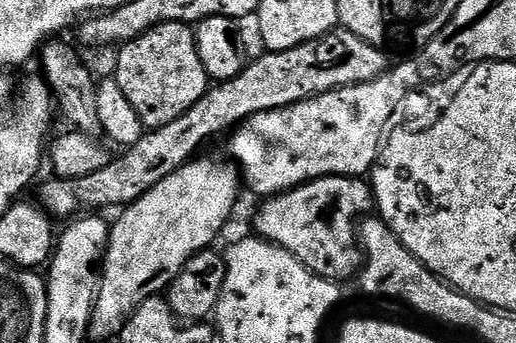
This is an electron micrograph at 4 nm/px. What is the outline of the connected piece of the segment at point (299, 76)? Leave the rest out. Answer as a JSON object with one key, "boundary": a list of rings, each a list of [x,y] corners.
{"boundary":[[[342,28],[331,30],[305,44],[297,44],[297,48],[289,48],[285,52],[263,52],[260,58],[255,58],[252,62],[250,59],[237,76],[208,88],[201,100],[197,100],[197,104],[193,104],[189,112],[177,116],[173,124],[165,124],[143,133],[141,140],[122,151],[123,158],[116,162],[115,159],[108,161],[105,168],[89,176],[48,177],[48,182],[39,190],[38,205],[55,220],[71,220],[80,212],[103,212],[99,210],[107,210],[110,206],[129,207],[141,196],[145,196],[145,192],[149,192],[153,184],[190,161],[210,138],[234,131],[252,114],[306,102],[315,94],[372,82],[389,68],[387,58],[384,51]]]}

